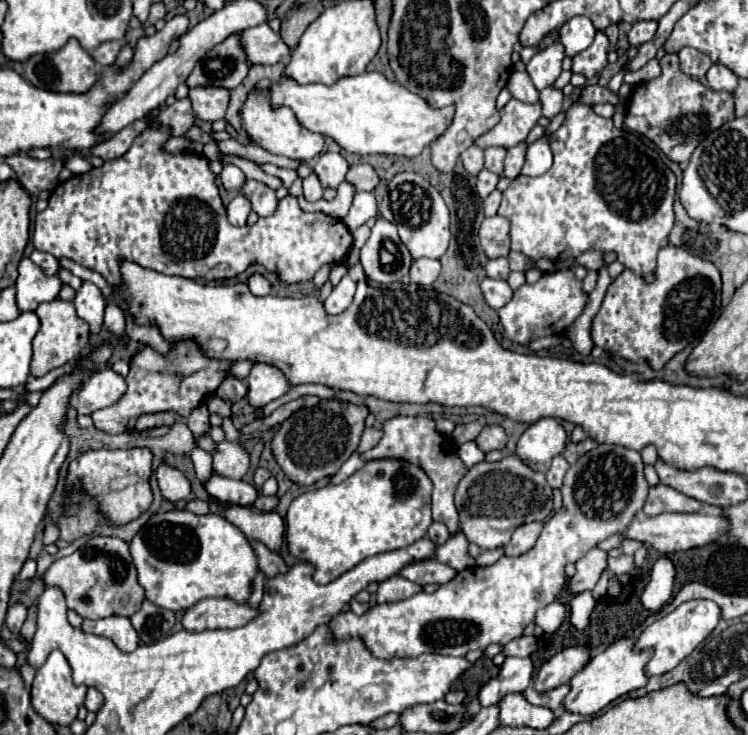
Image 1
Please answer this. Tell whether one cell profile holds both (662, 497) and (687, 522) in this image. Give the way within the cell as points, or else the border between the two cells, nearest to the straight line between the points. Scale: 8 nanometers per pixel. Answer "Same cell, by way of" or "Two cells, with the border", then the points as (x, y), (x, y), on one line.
Two cells, with the border (641, 513), (641, 515), (652, 517), (662, 515), (663, 513), (668, 512), (698, 512)

